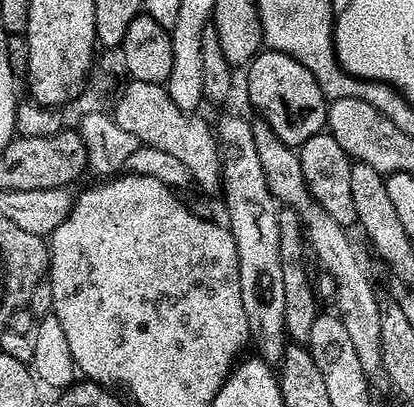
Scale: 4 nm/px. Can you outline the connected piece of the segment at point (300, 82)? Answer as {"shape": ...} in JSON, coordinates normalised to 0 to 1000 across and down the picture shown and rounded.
{"shape":[[[674,140],[667,147],[657,174],[635,174],[609,189],[606,214],[616,226],[606,233],[606,253],[626,270],[623,290],[669,327],[679,349],[717,366],[746,346],[746,337],[773,329],[787,314],[792,246],[746,170],[713,145]]]}

